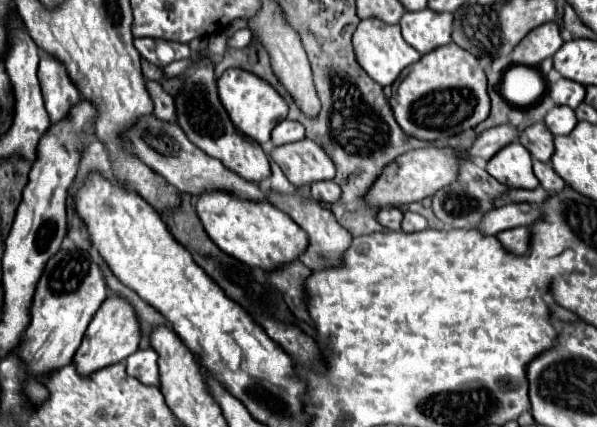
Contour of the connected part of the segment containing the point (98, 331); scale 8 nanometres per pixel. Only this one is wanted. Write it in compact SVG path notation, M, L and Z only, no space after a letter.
M110 295L100 305L100 309L96 311L94 319L88 325L84 341L82 341L82 345L78 347L78 351L74 355L76 369L82 375L90 375L90 373L94 373L94 371L98 371L98 369L102 369L106 365L124 361L128 355L132 355L138 349L140 333L142 333L140 331L140 321L138 321L134 305L128 299L120 297L120 295Z

